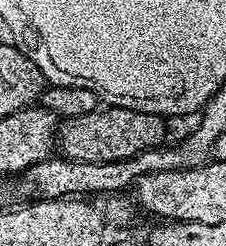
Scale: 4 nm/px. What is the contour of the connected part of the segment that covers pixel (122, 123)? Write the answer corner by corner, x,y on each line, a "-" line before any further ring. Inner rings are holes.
107,105
84,116
63,119
57,132
57,147
62,158
73,161
125,161
129,157
137,157
143,151
153,151
164,146
167,123
164,116
154,111

